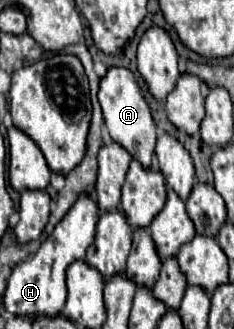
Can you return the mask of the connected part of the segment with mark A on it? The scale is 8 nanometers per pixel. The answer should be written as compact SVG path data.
M111 66L99 82L97 98L99 98L99 104L103 108L105 126L111 134L111 138L121 142L129 150L129 154L133 158L137 158L143 166L151 166L153 164L155 140L157 140L157 126L155 126L151 108L143 98L143 92L139 88L139 82L137 82L135 74L129 68Z

